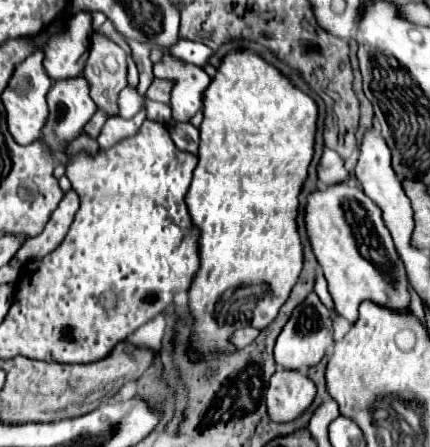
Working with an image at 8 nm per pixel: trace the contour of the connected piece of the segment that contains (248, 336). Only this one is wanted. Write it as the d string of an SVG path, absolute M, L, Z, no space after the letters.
M240 328L238 332L234 332L234 344L236 344L236 348L246 348L248 344L252 344L256 340L258 334L260 334L258 328Z

